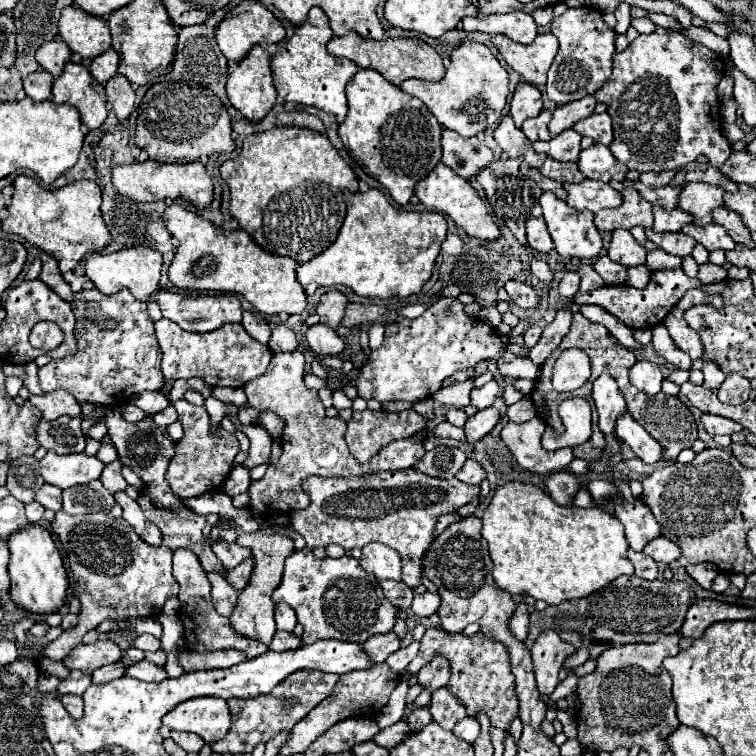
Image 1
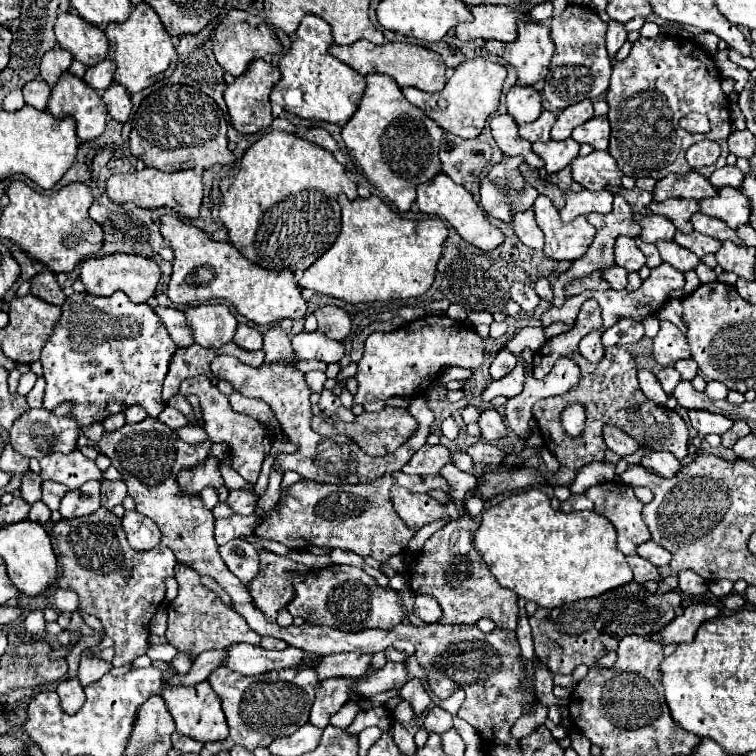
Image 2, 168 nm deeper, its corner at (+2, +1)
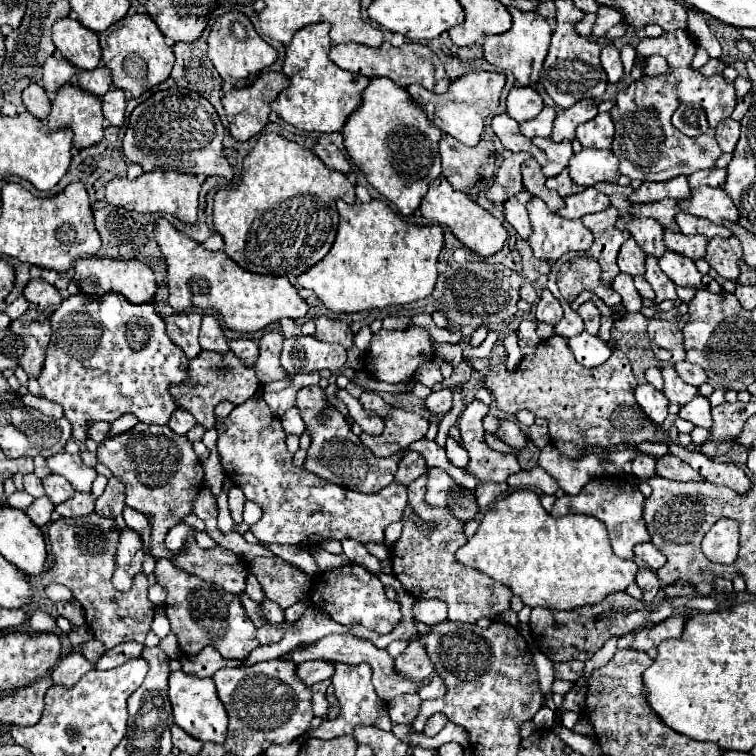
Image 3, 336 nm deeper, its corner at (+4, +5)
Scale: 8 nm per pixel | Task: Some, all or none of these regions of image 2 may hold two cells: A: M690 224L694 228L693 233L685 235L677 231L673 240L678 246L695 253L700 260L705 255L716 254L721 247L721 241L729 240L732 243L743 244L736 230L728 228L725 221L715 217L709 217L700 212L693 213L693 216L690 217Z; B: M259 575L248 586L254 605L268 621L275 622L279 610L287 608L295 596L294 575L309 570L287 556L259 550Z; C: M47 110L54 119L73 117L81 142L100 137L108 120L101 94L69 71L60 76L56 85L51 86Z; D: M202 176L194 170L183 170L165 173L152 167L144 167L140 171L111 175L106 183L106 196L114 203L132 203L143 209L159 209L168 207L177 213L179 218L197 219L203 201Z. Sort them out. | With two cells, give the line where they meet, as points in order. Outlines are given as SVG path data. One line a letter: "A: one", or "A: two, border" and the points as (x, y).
A: two, border (694, 231), (714, 236), (720, 241)
B: one
C: one
D: one

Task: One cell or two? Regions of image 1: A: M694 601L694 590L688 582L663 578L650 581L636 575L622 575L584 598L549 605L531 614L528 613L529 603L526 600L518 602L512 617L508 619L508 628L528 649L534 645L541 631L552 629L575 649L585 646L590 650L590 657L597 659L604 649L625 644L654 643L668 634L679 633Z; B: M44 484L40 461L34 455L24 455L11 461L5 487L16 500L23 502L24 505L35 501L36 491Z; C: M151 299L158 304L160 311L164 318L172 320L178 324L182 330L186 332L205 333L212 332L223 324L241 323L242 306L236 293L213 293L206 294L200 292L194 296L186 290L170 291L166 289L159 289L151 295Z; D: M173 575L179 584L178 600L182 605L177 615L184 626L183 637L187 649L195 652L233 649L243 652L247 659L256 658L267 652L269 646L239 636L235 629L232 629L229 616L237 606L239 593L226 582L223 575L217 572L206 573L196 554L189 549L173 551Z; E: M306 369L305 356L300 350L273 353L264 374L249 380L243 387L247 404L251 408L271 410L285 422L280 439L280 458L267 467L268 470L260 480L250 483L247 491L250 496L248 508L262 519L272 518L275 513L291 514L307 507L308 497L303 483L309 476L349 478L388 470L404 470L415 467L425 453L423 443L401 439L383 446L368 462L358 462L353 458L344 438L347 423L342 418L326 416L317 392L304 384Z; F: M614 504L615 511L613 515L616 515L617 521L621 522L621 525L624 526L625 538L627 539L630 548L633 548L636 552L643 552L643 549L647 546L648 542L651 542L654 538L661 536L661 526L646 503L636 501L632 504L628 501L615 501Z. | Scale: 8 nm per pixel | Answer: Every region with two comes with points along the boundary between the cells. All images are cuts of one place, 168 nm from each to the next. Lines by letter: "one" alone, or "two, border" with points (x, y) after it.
A: two, border (529, 614), (527, 633), (522, 640)
B: one
C: one
D: two, border (207, 573), (212, 604), (222, 615), (228, 617)
E: one
F: one

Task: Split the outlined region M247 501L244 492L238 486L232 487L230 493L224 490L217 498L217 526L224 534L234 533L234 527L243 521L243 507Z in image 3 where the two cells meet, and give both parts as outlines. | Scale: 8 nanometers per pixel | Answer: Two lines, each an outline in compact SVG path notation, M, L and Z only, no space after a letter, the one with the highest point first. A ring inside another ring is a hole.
M238 486L232 487L232 489L230 489L230 493L227 493L227 495L227 503L230 513L232 514L231 517L234 519L235 523L239 524L243 521L243 507L247 499L244 496L244 492L242 492Z
M222 490L220 495L217 498L217 507L218 509L218 516L217 516L217 526L219 527L221 532L224 534L234 533L234 527L237 523L235 523L234 519L232 519L232 514L230 513L229 506L228 506L228 495L227 493Z

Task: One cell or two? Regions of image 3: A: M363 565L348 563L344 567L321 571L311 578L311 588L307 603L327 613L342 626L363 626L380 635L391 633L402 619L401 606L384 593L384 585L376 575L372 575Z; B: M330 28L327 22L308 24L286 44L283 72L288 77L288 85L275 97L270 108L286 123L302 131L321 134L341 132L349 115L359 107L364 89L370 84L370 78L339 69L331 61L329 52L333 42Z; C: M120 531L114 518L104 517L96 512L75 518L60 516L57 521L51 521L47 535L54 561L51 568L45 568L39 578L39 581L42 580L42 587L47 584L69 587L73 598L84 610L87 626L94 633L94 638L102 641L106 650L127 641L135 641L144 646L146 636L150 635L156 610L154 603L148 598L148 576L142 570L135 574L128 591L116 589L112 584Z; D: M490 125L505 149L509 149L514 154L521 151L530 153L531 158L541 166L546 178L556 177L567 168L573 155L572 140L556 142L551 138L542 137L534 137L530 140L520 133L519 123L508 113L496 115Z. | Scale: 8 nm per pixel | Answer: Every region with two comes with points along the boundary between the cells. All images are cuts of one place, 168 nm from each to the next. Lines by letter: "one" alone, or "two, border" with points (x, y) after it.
A: one
B: one
C: one
D: two, border (531, 139), (546, 155), (546, 161), (543, 166)

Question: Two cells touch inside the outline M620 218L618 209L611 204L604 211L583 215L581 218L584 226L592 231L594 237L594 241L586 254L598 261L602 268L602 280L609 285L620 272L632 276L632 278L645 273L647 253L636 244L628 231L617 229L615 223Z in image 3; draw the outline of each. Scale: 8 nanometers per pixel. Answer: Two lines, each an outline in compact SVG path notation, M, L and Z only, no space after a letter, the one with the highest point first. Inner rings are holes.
M611 204L604 211L583 215L581 218L584 226L592 231L594 237L586 254L598 261L602 268L602 280L609 285L621 272L617 265L621 245L631 237L628 231L617 229L615 223L620 218L618 209Z
M629 237L621 245L617 255L617 265L622 273L633 278L645 273L646 256L647 253L636 244L633 237Z

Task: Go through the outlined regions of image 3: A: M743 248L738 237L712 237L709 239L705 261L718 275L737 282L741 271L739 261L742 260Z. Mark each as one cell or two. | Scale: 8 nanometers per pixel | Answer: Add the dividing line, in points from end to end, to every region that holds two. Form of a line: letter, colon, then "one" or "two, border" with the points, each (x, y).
A: one

